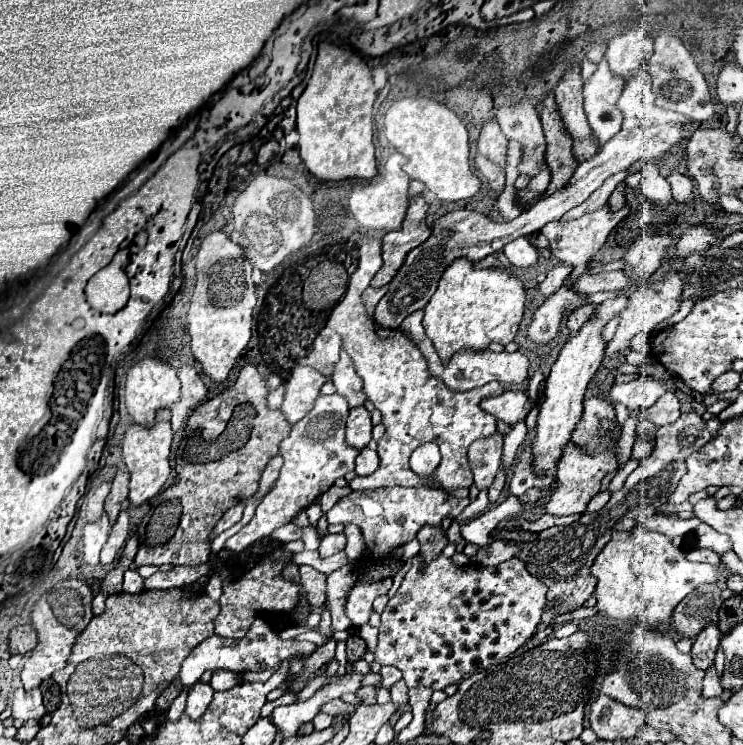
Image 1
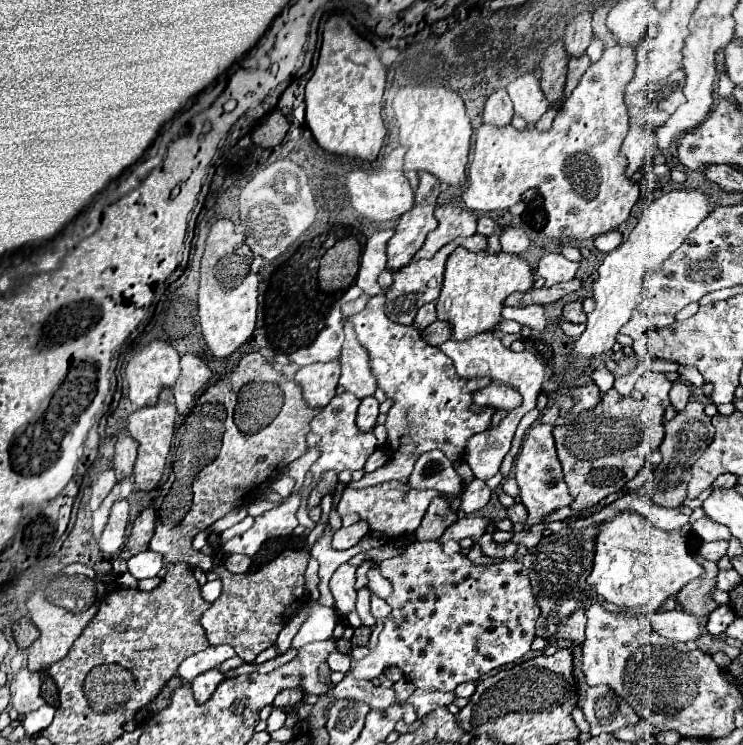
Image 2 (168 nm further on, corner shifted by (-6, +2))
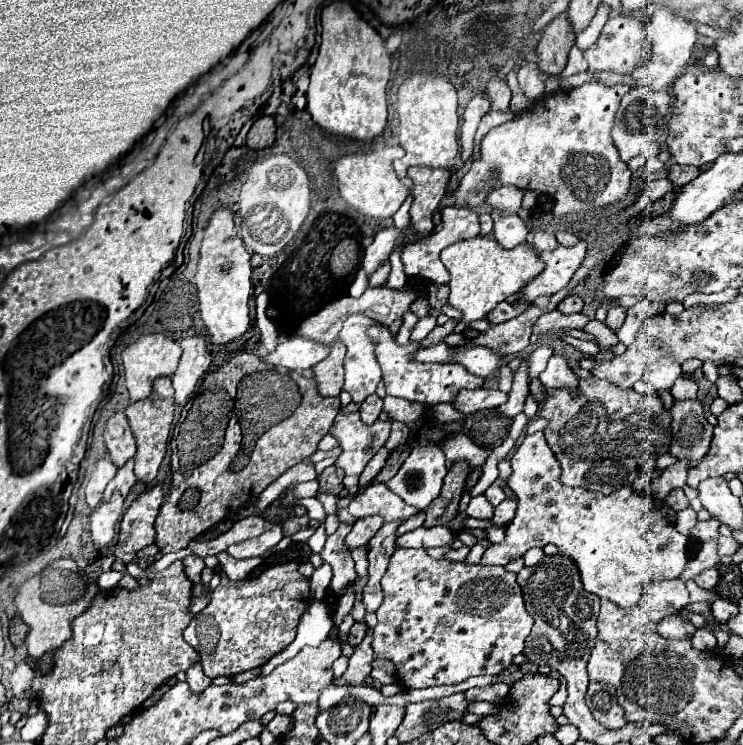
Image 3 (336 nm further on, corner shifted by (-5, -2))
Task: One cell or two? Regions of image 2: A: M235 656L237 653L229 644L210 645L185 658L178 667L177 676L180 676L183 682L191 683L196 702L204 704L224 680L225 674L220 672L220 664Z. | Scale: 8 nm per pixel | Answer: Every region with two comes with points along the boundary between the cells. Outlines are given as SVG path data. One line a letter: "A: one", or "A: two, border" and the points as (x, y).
A: two, border (218, 667), (200, 673), (190, 682)

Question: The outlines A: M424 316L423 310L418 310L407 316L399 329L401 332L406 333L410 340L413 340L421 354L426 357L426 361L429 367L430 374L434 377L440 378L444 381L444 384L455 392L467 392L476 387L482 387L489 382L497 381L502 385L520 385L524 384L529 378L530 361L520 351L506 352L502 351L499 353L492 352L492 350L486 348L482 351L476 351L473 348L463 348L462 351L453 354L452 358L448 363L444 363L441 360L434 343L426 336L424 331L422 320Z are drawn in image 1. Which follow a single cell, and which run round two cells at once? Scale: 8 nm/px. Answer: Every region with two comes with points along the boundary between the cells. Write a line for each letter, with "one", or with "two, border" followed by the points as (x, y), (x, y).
A: one

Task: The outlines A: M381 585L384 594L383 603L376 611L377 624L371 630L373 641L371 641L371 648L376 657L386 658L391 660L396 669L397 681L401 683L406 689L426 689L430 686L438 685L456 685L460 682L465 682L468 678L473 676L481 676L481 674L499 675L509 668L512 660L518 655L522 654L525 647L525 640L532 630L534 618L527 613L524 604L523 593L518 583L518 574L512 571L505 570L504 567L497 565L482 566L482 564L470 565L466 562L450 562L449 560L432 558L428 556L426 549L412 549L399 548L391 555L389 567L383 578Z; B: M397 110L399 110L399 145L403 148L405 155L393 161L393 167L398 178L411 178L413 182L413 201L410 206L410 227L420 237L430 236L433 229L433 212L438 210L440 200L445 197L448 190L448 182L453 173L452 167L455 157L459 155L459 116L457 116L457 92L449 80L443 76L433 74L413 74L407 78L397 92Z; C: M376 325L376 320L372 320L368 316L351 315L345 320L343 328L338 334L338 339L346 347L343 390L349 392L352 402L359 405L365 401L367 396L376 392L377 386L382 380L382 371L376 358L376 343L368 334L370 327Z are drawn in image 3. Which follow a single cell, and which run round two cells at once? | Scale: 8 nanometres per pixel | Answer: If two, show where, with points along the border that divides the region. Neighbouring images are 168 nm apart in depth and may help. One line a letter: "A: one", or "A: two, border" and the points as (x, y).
A: one
B: two, border (451, 169), (414, 165), (407, 171), (408, 175)
C: one

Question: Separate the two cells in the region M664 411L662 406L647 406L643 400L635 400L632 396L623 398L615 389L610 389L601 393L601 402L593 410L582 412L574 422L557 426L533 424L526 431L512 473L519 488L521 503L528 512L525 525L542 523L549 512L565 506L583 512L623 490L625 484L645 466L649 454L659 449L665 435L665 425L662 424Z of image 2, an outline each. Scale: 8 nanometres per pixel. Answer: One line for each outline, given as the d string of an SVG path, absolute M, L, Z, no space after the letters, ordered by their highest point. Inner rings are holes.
M615 389L601 393L601 402L593 410L582 412L574 422L554 426L555 448L560 460L564 481L568 486L572 502L569 507L577 512L593 508L604 501L606 497L623 490L625 484L632 480L648 461L649 454L659 446L665 435L663 425L664 408L662 406L647 406L643 400L635 400L632 396L620 396Z
M533 424L526 431L520 451L516 455L512 475L519 488L521 503L528 512L525 523L528 526L542 523L542 519L549 512L569 506L572 502L568 486L564 481L563 468L558 460L554 435L552 434L553 428L552 424Z

